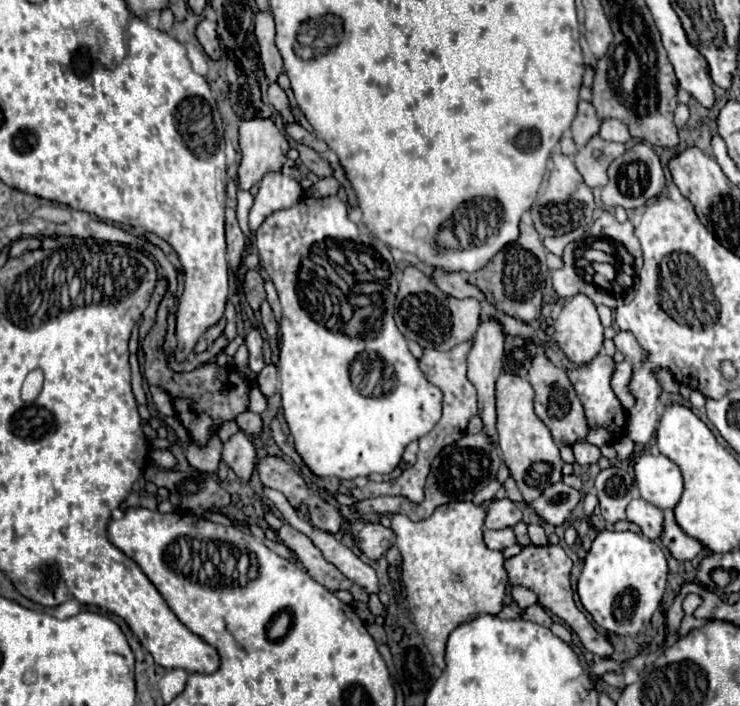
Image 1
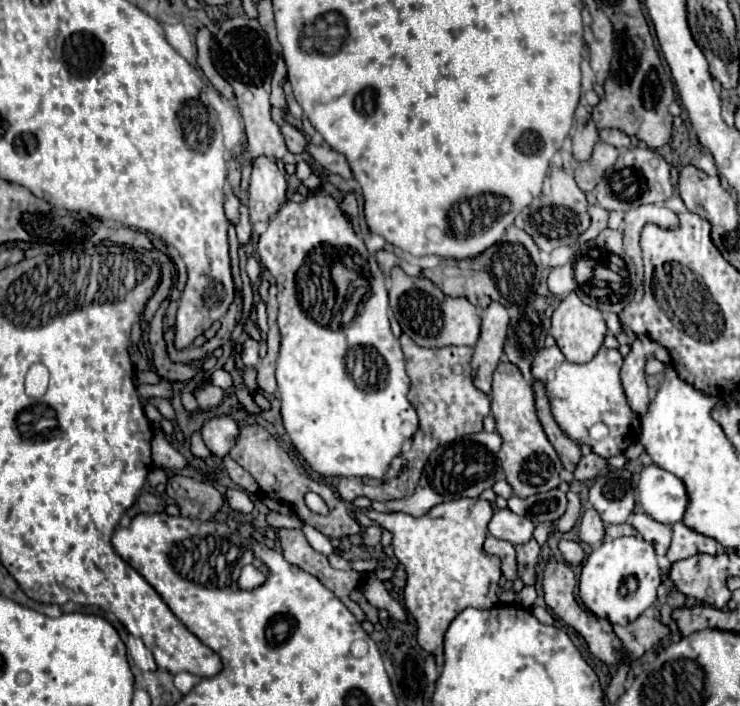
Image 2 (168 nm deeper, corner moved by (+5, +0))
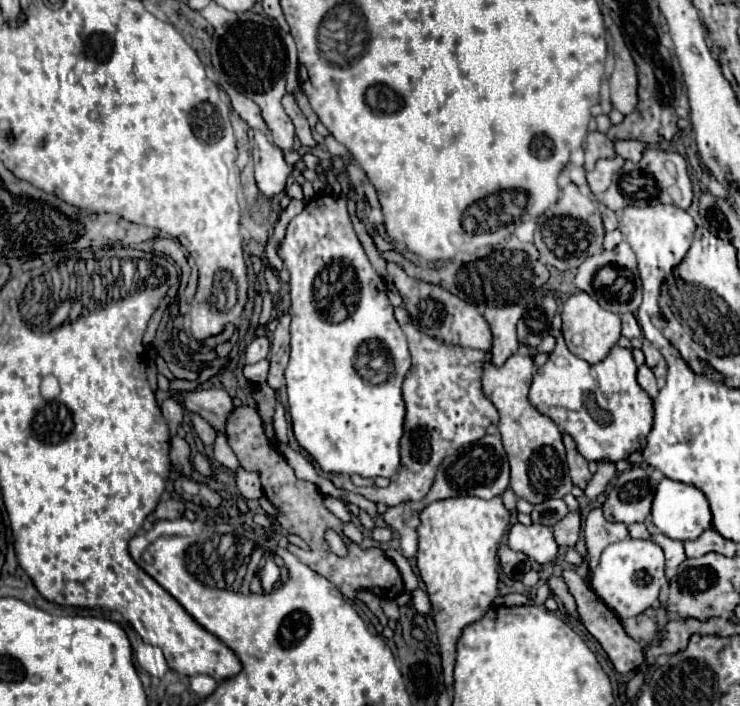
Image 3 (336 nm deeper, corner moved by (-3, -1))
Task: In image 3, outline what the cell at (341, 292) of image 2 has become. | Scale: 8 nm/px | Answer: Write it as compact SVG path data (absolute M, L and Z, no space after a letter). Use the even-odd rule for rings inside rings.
M332 195L310 199L304 211L288 223L278 255L290 273L292 351L286 367L286 387L296 441L326 473L392 477L400 465L400 439L406 417L402 381L412 363L406 337L394 319L386 285L370 265L352 229L346 199Z

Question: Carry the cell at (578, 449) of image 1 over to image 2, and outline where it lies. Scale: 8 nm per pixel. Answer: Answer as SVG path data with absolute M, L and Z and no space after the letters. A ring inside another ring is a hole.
M590 452L590 454L582 456L580 464L578 464L578 466L576 466L576 470L574 470L574 478L576 478L576 480L580 480L580 482L594 480L594 478L600 474L600 470L604 470L606 466L608 466L606 458L596 456L594 452Z

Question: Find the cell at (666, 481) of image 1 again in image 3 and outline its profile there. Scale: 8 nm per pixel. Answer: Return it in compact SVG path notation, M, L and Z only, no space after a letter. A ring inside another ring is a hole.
M664 477L656 485L656 493L652 501L652 521L664 535L678 541L690 541L690 539L696 539L704 529L712 527L712 513L700 489L696 489L694 485L686 485Z

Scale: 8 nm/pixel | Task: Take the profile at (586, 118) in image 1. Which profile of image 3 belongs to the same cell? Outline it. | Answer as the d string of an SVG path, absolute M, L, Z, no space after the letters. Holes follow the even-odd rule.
M590 131L586 137L586 171L594 169L594 163L602 157L614 157L614 143L600 131Z

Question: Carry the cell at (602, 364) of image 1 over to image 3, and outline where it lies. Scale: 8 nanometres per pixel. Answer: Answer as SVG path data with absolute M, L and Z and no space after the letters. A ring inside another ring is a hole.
M558 335L556 349L550 353L550 359L538 367L532 387L530 403L544 415L548 415L562 431L570 433L576 441L576 447L582 457L588 461L620 461L634 451L642 451L646 445L648 431L652 429L652 399L636 383L636 363L630 349L612 347L608 357L596 365L572 355L564 343L564 337ZM592 393L596 405L602 411L610 413L610 423L600 425L586 409L584 399Z

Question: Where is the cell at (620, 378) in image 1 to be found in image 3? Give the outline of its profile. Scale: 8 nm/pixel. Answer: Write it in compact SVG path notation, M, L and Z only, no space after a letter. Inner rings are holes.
M642 365L642 367L638 367L638 385L652 397L652 399L656 399L656 395L658 395L658 387L656 387L656 377L654 377L654 373L652 373L652 369L648 367L648 365Z

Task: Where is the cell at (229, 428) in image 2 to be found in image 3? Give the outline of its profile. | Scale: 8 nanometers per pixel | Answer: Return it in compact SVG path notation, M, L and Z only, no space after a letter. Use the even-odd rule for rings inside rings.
M204 389L194 393L182 393L180 401L188 411L198 413L202 419L206 419L216 429L216 433L226 433L228 417L234 411L232 399L226 391Z

